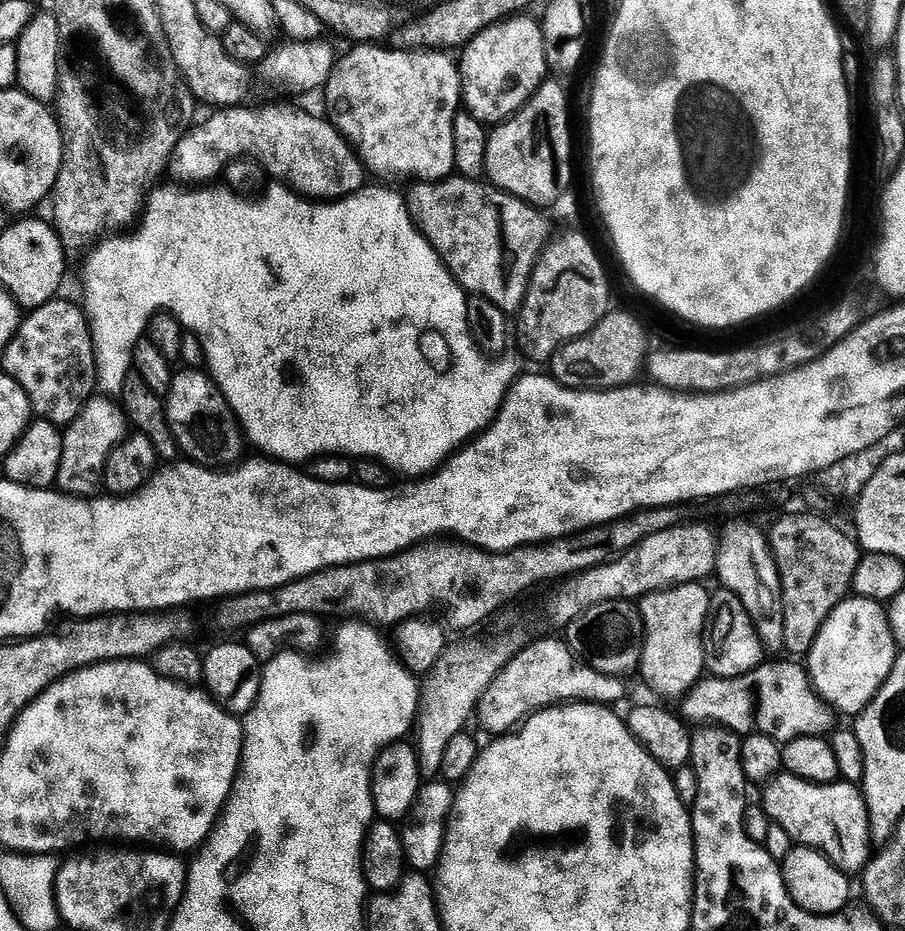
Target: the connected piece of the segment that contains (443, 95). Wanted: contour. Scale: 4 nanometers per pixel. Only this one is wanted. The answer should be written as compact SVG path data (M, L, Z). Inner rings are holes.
M362 44L353 47L352 52L342 55L335 61L333 72L329 80L325 82L322 89L324 104L328 107L326 111L327 119L331 120L332 125L344 136L344 139L358 150L358 155L365 169L376 176L389 176L392 180L400 180L405 176L408 182L431 182L433 180L445 180L453 175L456 163L454 162L454 118L456 113L461 111L462 97L460 95L460 70L455 59L452 60L447 51L444 50L425 50L419 52L405 52L402 48L391 46L377 46L373 44Z

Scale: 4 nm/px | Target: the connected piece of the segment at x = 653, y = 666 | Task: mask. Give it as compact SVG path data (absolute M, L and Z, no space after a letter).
M703 583L679 584L661 592L651 592L649 596L639 601L640 616L644 619L644 649L638 669L638 676L644 679L644 684L652 692L661 696L659 699L683 701L692 691L693 686L700 683L705 675L704 667L704 630L708 618L709 589L704 589Z

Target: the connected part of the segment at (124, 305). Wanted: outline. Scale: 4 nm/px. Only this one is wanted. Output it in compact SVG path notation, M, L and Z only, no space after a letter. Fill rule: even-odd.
M280 182L269 183L263 195L254 199L241 198L224 186L214 189L213 192L204 192L208 190L180 191L184 192L171 192L168 188L160 188L156 192L155 189L147 198L146 211L138 224L140 229L133 236L124 234L119 238L105 239L103 241L105 244L93 252L92 257L88 260L88 265L84 268L84 300L82 299L82 307L88 318L88 326L92 329L92 341L94 342L94 354L96 355L96 386L105 397L119 397L122 386L126 382L128 373L132 368L132 352L136 348L136 343L139 340L145 339L152 316L163 310L176 316L184 330L199 338L200 345L204 347L207 371L215 384L222 390L226 402L231 406L236 419L239 420L247 443L249 440L254 447L261 448L264 451L261 453L265 457L277 462L300 466L305 462L314 460L316 457L339 454L342 457L367 458L379 461L383 465L387 465L393 473L401 472L402 475L408 476L404 478L423 478L437 471L445 460L449 459L457 450L465 447L473 438L479 436L495 420L496 415L500 412L500 408L504 405L504 397L508 395L509 388L512 387L517 379L518 371L516 372L516 364L512 360L500 360L504 358L489 358L485 353L481 352L480 347L476 344L476 339L472 336L472 331L466 318L468 296L464 289L456 283L455 278L448 272L448 267L443 264L435 250L431 248L430 242L416 229L416 224L412 221L403 195L400 194L399 196L398 193L391 192L388 188L365 186L360 191L355 192L353 196L346 196L331 202L313 202L293 192L291 187L285 186Z

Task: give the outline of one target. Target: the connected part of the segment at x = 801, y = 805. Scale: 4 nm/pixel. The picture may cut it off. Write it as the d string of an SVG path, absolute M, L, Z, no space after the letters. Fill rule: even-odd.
M780 774L763 789L762 803L768 819L780 824L797 845L824 853L846 874L863 873L874 852L872 825L868 823L868 804L863 791L847 782L811 784L797 776Z

